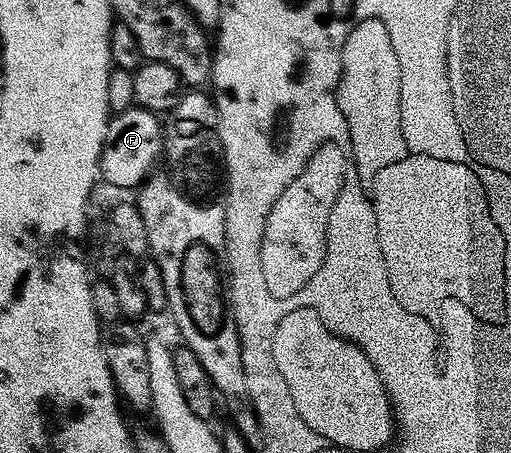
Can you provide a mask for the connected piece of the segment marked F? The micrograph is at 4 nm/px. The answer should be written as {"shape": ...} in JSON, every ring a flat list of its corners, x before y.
{"shape":[[132,107,114,114,108,120,107,134,103,140,103,154,99,160,102,180,119,189,131,189,143,184,156,168,163,152,163,130,160,118,147,109]]}

